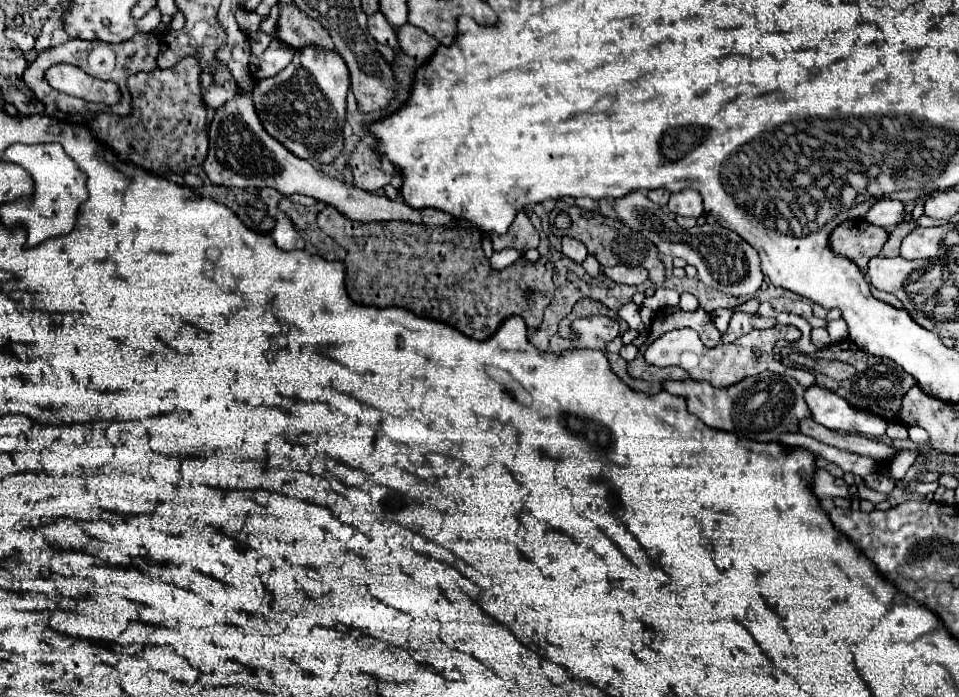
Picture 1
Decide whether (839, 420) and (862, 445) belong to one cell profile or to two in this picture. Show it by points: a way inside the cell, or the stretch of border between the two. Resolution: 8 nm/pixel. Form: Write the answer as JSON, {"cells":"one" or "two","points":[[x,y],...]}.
{"cells":"two","points":[[809,417],[812,417],[813,421],[838,432],[861,434],[870,436],[870,438],[876,438]]}

